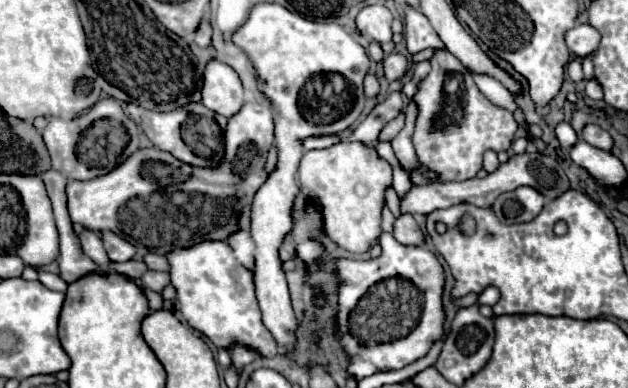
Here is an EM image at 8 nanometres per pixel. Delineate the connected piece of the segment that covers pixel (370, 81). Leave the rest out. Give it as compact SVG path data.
M366 74L366 78L364 78L364 94L368 98L374 98L378 94L378 90L380 90L380 84L378 84L376 76L374 74Z

